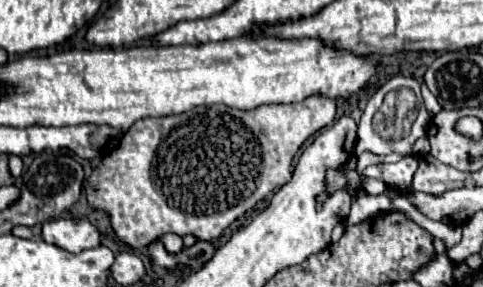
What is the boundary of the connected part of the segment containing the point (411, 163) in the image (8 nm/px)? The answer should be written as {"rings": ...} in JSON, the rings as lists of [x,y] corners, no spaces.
{"rings":[[[414,155],[410,157],[402,157],[396,163],[376,163],[376,165],[368,165],[364,169],[366,177],[374,177],[384,181],[390,187],[396,187],[398,191],[406,191],[406,187],[412,183],[412,175],[418,167],[418,159]]]}

